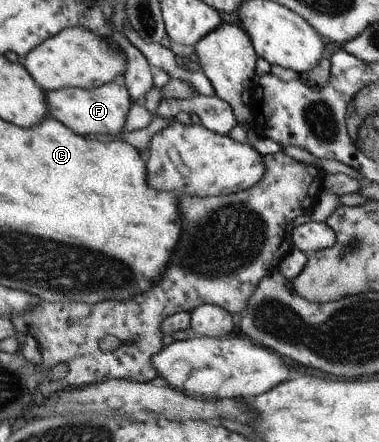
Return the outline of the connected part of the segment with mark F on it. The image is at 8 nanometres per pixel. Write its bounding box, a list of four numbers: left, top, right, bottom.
[44,81,129,135]

